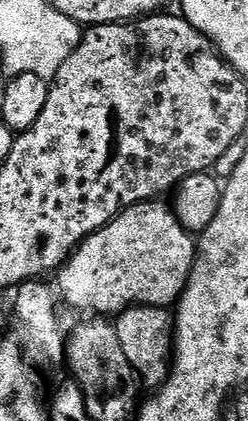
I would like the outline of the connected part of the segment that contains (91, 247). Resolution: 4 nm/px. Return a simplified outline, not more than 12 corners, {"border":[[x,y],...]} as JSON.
{"border":[[138,203],[57,272],[70,307],[114,317],[177,304],[196,239]]}

